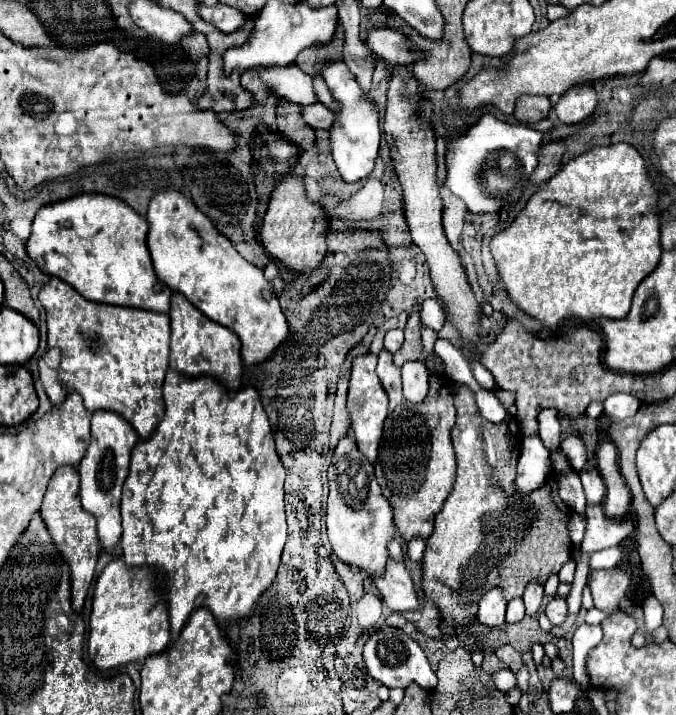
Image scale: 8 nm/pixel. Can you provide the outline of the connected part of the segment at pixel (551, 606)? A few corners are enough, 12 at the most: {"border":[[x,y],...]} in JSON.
{"border":[[550,599],[546,615],[552,625],[562,625],[568,615],[566,599]]}

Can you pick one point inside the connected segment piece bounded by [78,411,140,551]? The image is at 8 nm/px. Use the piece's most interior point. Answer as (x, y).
(105, 466)

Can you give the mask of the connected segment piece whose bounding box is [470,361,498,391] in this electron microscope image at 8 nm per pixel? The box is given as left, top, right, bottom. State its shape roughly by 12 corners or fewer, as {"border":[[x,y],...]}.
{"border":[[470,363],[472,373],[484,389],[498,391],[492,373],[482,363]]}

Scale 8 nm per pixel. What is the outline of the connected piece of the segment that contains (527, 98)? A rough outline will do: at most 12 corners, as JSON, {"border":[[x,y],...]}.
{"border":[[520,95],[514,117],[534,125],[550,113],[542,95]]}

